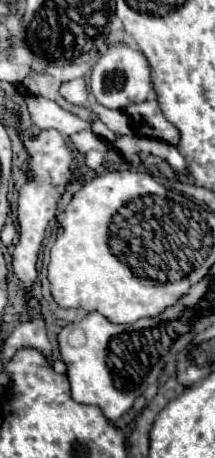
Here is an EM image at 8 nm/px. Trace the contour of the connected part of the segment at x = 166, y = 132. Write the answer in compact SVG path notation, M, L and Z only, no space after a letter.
M155 97L139 103L139 105L129 105L125 113L131 117L131 125L135 133L145 135L145 137L155 137L163 139L171 145L179 143L179 133L177 129L163 117Z

